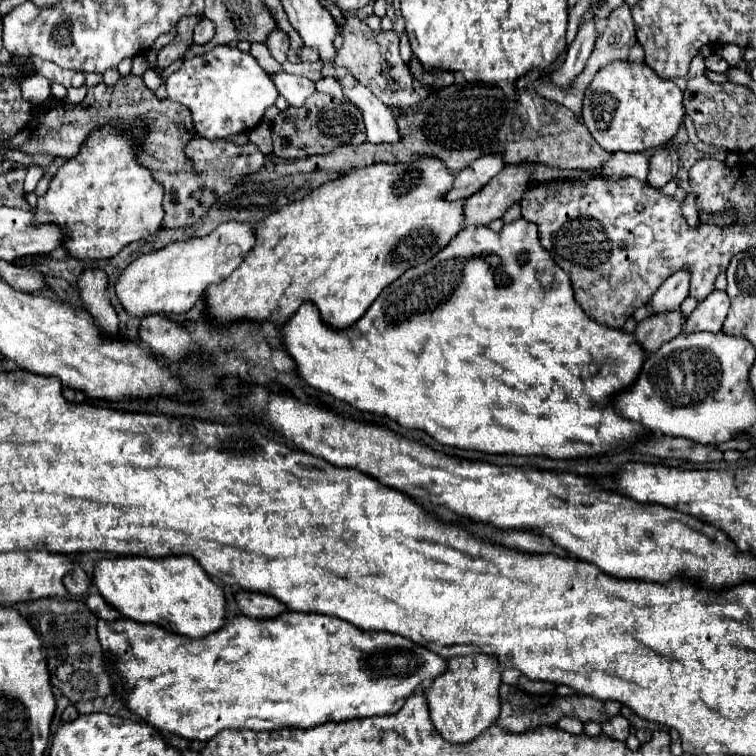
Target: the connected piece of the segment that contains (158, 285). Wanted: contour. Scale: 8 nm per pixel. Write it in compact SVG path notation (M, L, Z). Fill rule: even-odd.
M220 224L208 236L174 242L162 250L142 254L116 280L116 296L128 316L144 318L152 314L182 314L188 312L210 284L220 284L228 274L240 266L244 256L252 250L256 238L252 224Z

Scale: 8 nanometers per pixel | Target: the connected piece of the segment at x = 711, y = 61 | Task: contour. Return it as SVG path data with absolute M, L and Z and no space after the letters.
M714 52L706 58L706 70L712 70L712 72L726 72L728 68L730 68L728 62L726 62L722 56L714 54Z

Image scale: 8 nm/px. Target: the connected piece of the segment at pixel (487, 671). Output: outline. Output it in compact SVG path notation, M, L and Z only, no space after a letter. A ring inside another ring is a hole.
M473 653L448 660L444 676L438 676L426 692L430 720L440 736L452 744L466 744L492 726L500 714L500 684L502 668L497 656Z

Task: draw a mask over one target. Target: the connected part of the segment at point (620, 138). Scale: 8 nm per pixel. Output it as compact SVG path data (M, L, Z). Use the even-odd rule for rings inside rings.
M612 62L596 72L586 90L582 122L608 152L650 152L668 144L680 130L684 116L682 92L672 80L660 78L652 68L638 62Z

